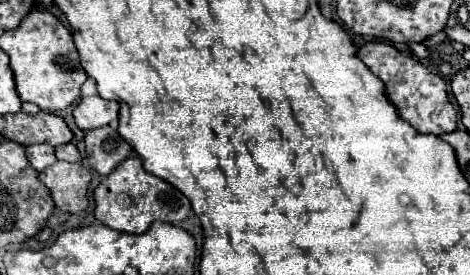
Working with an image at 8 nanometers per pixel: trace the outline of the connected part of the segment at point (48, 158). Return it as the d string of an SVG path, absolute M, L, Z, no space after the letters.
M33 144L33 146L27 146L27 158L29 158L29 164L37 172L41 172L47 166L51 166L51 164L57 162L55 148L49 146L49 144Z

